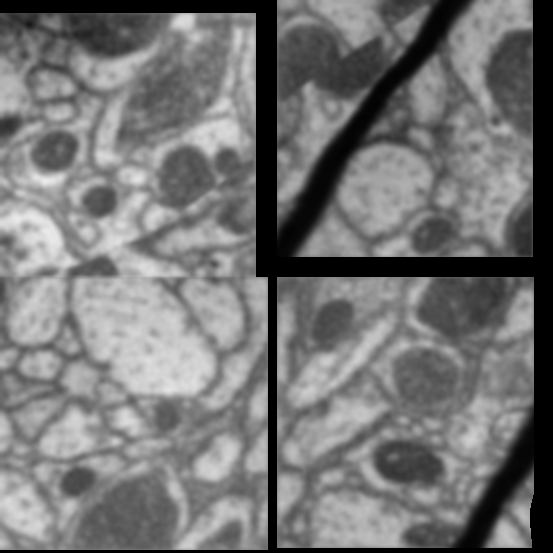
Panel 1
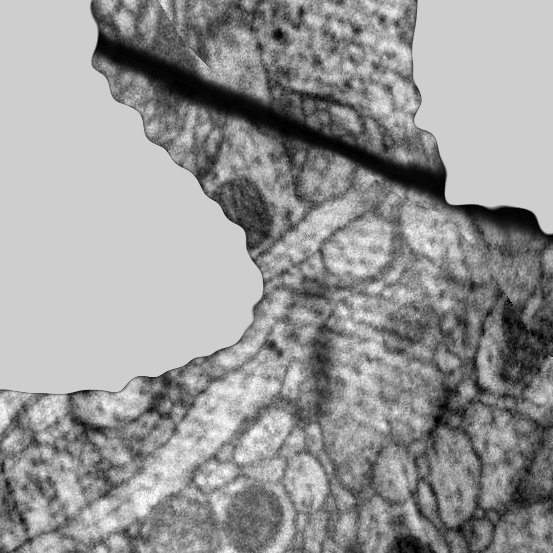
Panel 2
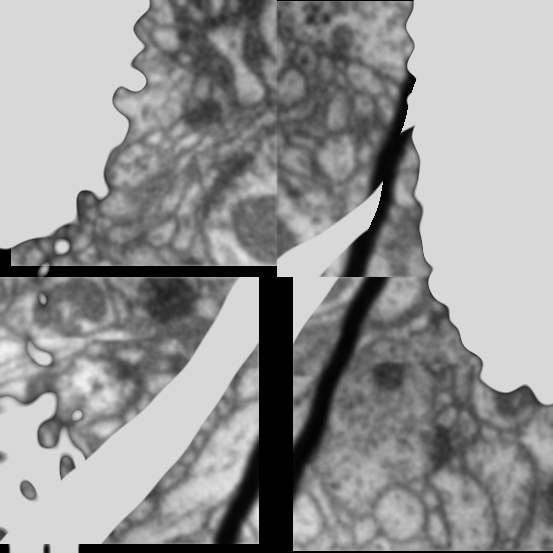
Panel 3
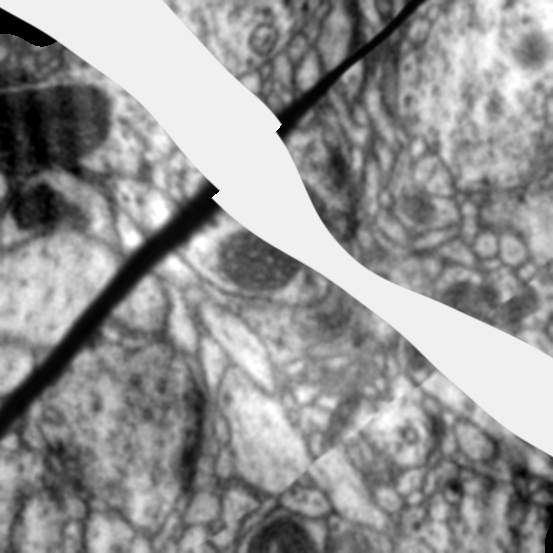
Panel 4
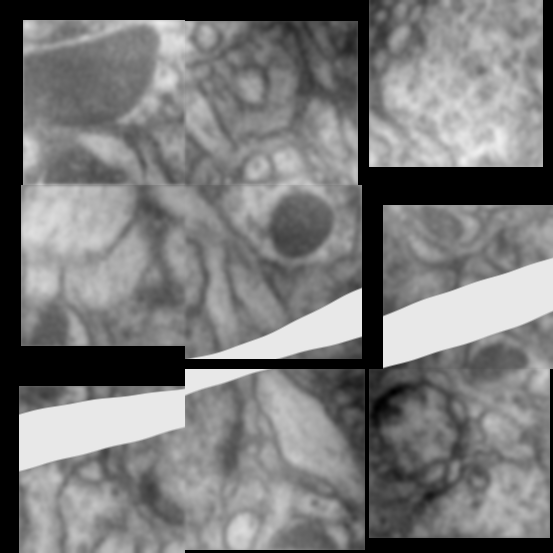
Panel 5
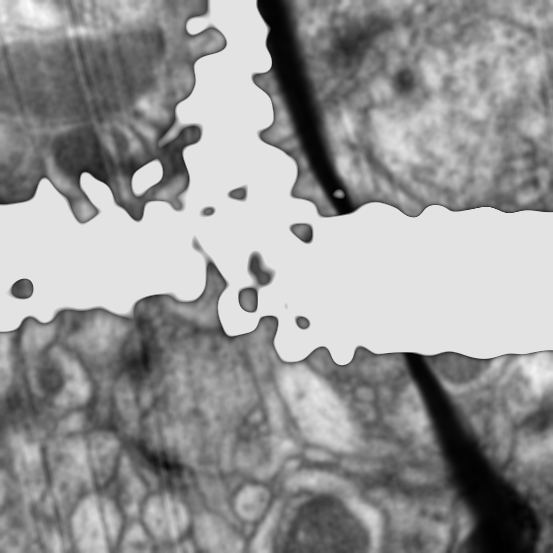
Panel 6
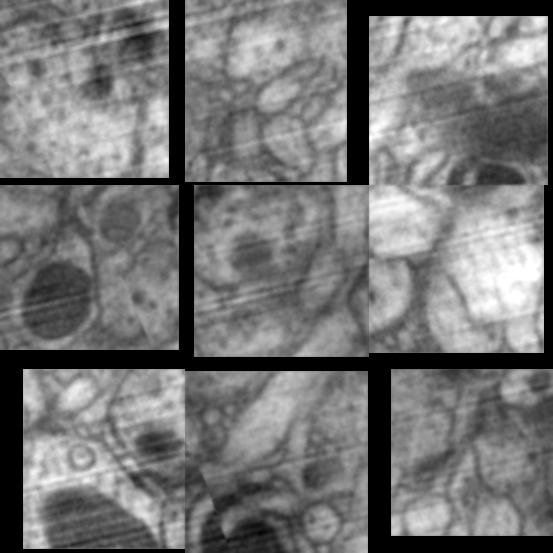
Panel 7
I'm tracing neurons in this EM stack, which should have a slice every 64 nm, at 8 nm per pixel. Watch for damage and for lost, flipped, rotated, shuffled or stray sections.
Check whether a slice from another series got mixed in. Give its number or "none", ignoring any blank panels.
1

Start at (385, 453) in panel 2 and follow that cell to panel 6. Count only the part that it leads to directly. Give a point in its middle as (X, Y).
(167, 514)

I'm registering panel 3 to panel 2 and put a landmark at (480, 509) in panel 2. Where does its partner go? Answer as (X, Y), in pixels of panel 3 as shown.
(495, 542)

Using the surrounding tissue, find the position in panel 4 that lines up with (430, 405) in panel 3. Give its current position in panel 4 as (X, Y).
(64, 417)

